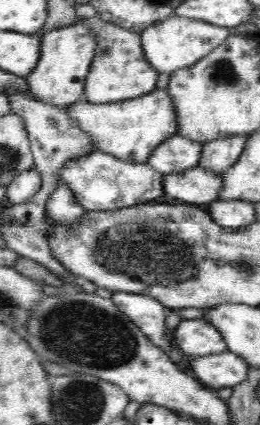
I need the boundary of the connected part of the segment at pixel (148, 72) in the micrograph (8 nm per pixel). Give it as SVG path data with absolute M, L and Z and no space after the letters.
M99 16L87 19L87 25L97 33L97 54L87 74L82 99L89 104L119 102L149 94L157 88L155 82L160 74L143 52L140 33L110 24Z

